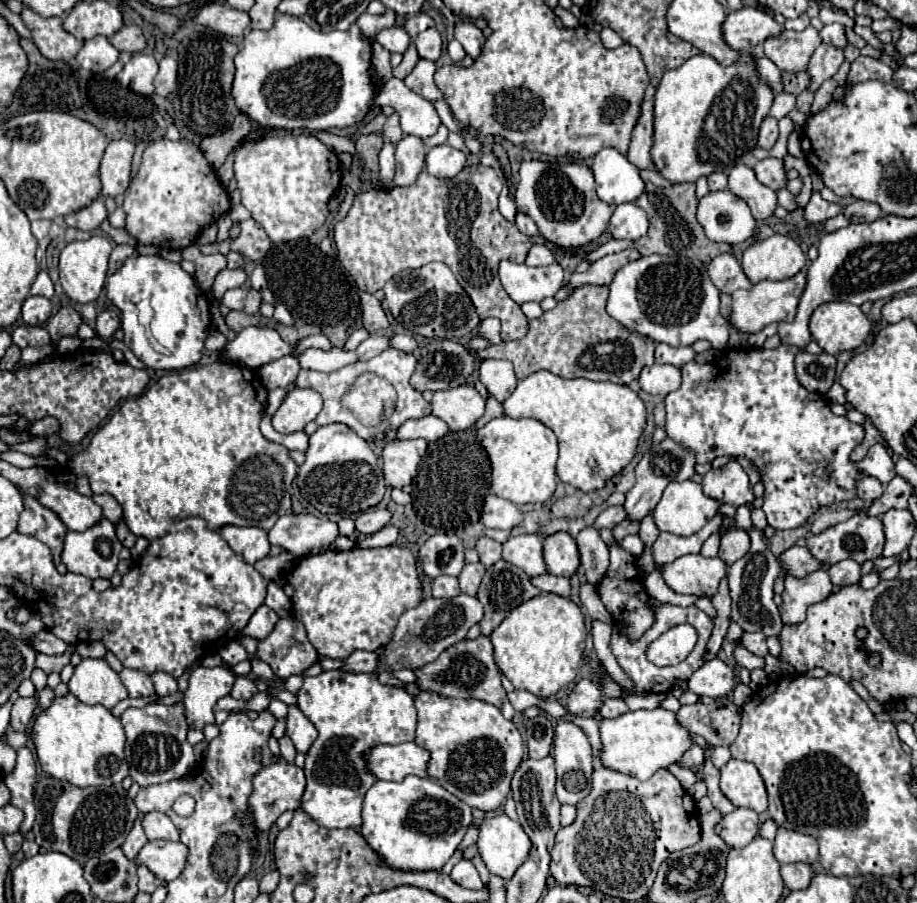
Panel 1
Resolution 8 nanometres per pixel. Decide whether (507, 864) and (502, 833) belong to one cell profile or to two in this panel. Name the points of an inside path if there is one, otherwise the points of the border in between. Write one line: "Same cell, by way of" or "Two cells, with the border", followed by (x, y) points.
Same cell, by way of (504, 847)

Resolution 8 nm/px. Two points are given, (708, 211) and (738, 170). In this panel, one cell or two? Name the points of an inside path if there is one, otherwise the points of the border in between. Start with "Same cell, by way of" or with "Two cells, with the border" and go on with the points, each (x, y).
Two cells, with the border (727, 188), (731, 193), (740, 197), (749, 205), (751, 213), (760, 222)

